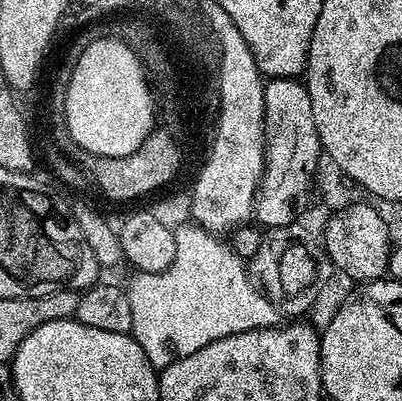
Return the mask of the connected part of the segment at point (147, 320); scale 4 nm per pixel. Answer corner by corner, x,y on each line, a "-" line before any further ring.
188,224
176,231
177,251
175,260
161,274
134,273
134,278
127,285
131,300
131,328
133,339
143,348
147,360
155,368
170,366
176,358
191,356
199,348
207,348
223,336
231,336
248,330
263,330
278,325
279,311
276,304
262,294
255,285
246,259
240,258
232,245
221,243
216,234
210,234
202,226

